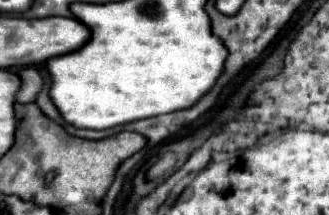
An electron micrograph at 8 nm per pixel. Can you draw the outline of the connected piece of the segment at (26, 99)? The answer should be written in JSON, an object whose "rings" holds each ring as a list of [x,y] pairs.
{"rings":[[[23,68],[21,72],[19,72],[19,76],[21,76],[21,92],[17,94],[17,102],[21,102],[21,104],[31,104],[31,102],[35,102],[37,100],[37,94],[39,94],[39,90],[43,88],[43,78],[41,78],[41,74],[35,70],[35,68]]]}

